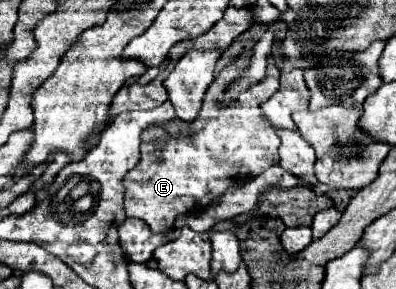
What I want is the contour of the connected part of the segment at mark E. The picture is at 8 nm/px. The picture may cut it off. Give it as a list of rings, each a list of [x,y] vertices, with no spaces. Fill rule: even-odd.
[[[242,50],[238,58],[214,78],[194,124],[175,119],[166,124],[154,125],[142,133],[140,164],[132,168],[128,176],[124,176],[124,208],[128,216],[144,220],[152,232],[166,232],[172,228],[176,216],[202,212],[230,186],[234,186],[236,180],[242,182],[246,178],[258,176],[280,162],[280,138],[276,136],[272,124],[266,120],[264,112],[260,112],[260,104],[268,100],[278,88],[280,70],[274,66],[274,60],[268,62],[264,80],[252,84],[236,100],[232,100],[232,104],[222,104],[226,88],[244,76],[250,56],[252,50]],[[164,131],[172,134],[160,145],[162,160],[156,160],[154,151]]]

